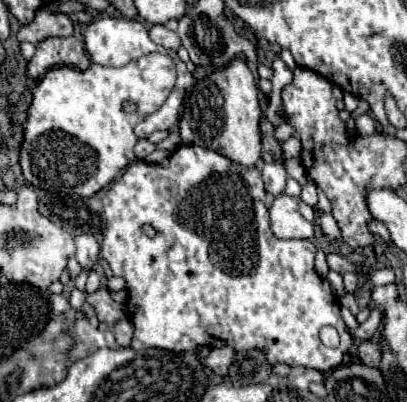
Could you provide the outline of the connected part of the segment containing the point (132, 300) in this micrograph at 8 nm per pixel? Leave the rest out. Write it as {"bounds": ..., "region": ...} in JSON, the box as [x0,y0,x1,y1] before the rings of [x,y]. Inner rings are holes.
{"bounds":[101,145,353,373],"region":[[[181,145],[179,149],[175,149],[169,157],[169,167],[159,169],[159,165],[151,165],[145,161],[133,161],[125,173],[121,175],[121,179],[117,179],[109,191],[103,197],[103,217],[105,217],[105,233],[103,233],[103,245],[101,245],[101,255],[103,259],[111,265],[113,275],[123,277],[127,283],[127,315],[133,323],[133,339],[131,339],[131,347],[135,351],[147,349],[147,347],[157,347],[157,349],[167,349],[167,351],[193,351],[199,345],[207,345],[207,347],[233,347],[235,351],[249,351],[249,349],[259,349],[263,351],[263,355],[267,357],[267,361],[271,365],[277,363],[287,363],[291,367],[309,367],[309,369],[319,369],[321,373],[327,373],[335,367],[341,365],[343,355],[349,351],[349,347],[353,345],[353,337],[347,331],[347,325],[341,319],[341,311],[339,311],[339,301],[335,299],[335,295],[329,289],[329,283],[325,279],[321,279],[317,275],[317,271],[313,269],[313,259],[315,259],[315,243],[313,241],[303,241],[303,239],[293,239],[293,241],[285,241],[285,239],[277,239],[271,229],[269,229],[269,211],[263,203],[265,199],[265,189],[263,189],[263,179],[261,173],[257,169],[247,169],[241,167],[233,161],[229,161],[227,157],[223,157],[217,151],[211,149],[203,149],[197,145]],[[149,223],[155,229],[155,237],[147,237],[141,227]],[[325,325],[333,325],[339,331],[341,343],[337,349],[329,349],[321,343],[319,339],[319,331]]]}

